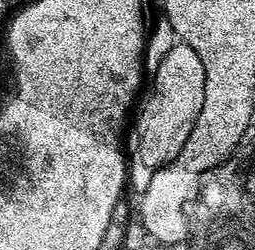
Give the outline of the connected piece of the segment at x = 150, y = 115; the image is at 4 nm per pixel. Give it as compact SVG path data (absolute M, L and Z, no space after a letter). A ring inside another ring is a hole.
M178 47L165 62L161 62L161 70L157 70L157 82L148 85L140 95L135 106L135 117L141 121L141 139L132 147L131 157L127 162L127 178L131 183L133 194L139 196L143 188L147 186L149 177L154 175L155 170L149 170L149 166L163 168L164 164L157 162L157 154L165 154L165 150L157 150L157 138L161 134L177 134L177 142L184 144L186 138L181 138L181 134L189 135L189 90L202 89L201 63L197 61L197 55L192 50ZM149 154L153 154L153 162L149 162Z

